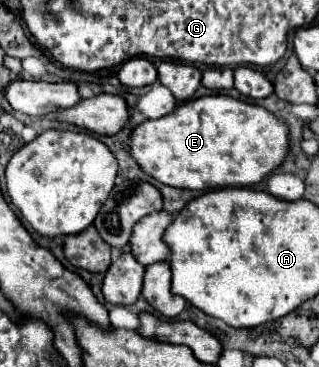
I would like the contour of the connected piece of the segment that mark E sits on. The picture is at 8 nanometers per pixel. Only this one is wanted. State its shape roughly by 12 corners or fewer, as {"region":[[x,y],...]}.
{"region":[[229,95],[133,129],[131,155],[181,189],[249,187],[289,125]]}

